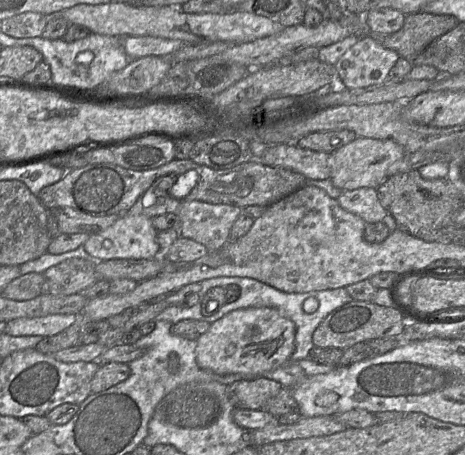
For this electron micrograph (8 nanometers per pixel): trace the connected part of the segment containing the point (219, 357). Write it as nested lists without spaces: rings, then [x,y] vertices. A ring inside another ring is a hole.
[[[275,308],[234,310],[211,324],[196,340],[196,362],[200,368],[219,375],[264,376],[290,360],[295,349],[295,335],[295,324]]]

